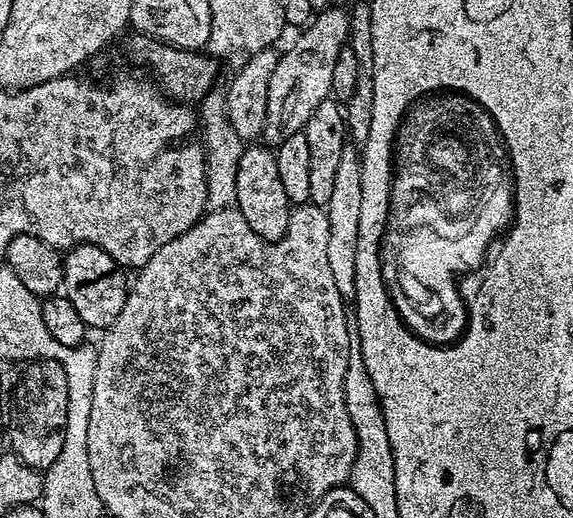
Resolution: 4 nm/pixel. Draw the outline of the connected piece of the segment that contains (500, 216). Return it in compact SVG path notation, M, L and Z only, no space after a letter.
M466 91L466 111L454 111L454 123L450 123L450 119L422 119L418 111L411 111L410 108L406 110L401 123L398 124L398 134L394 140L392 167L396 174L390 185L390 221L382 238L382 276L386 282L386 292L394 302L394 308L397 309L402 322L419 339L435 345L453 344L461 339L468 318L466 303L460 290L460 277L482 266L492 247L486 242L486 235L497 236L503 229L509 228L514 218L514 178L518 175L518 167L514 167L514 151L510 151L510 139L506 139L506 131L502 131L498 115L494 115L494 111L490 111L490 107L486 107L486 103L482 103L482 99L474 95L474 91Z

